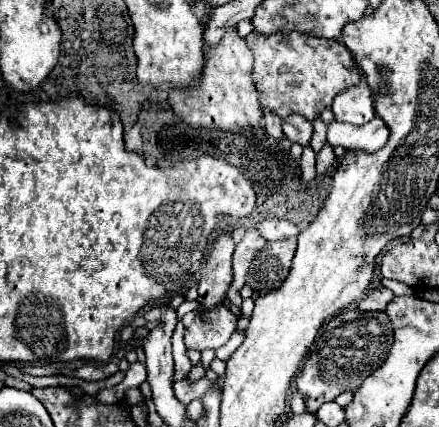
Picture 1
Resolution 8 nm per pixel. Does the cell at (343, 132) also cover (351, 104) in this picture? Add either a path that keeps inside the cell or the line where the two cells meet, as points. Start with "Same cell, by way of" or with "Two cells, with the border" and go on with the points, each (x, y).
Two cells, with the border (334, 120), (339, 121), (340, 123), (351, 123), (355, 126), (362, 126), (366, 123), (369, 123), (375, 116)

